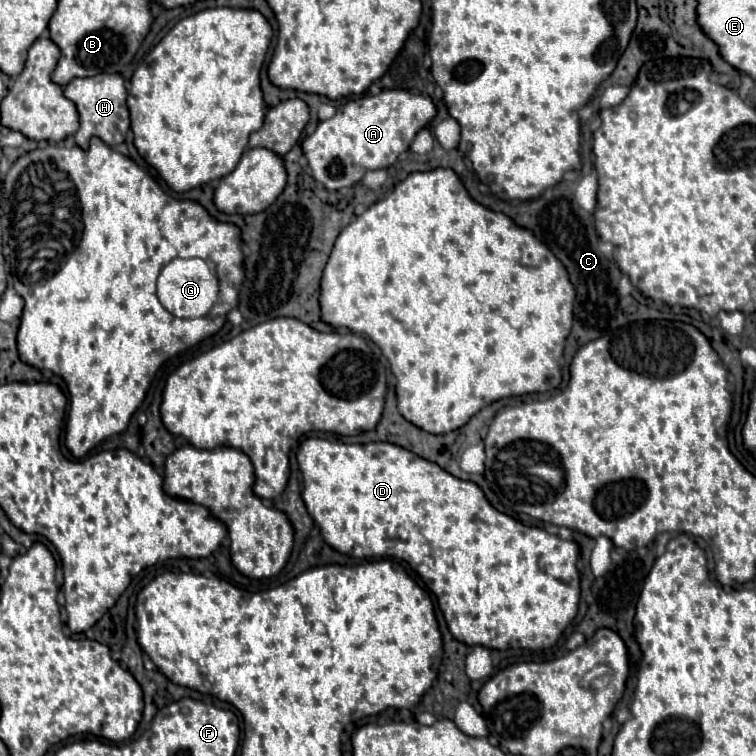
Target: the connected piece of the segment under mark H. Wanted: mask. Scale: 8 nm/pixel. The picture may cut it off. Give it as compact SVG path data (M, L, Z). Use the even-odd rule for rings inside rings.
M97 74L93 78L75 78L65 86L65 96L77 106L79 130L75 132L75 144L83 150L89 148L93 136L101 138L107 146L117 146L129 132L129 110L125 104L127 90L119 74Z

